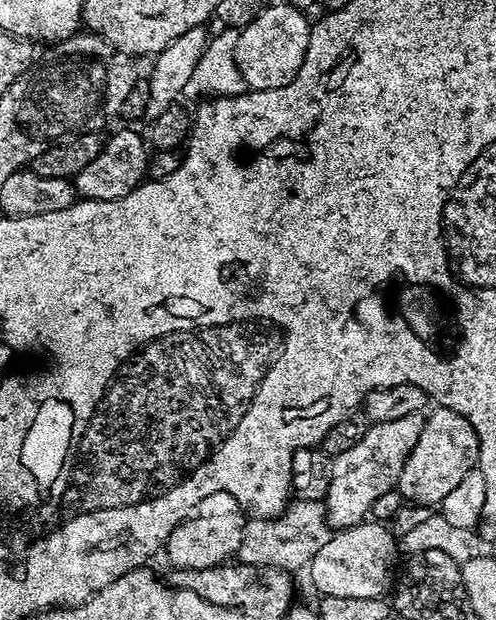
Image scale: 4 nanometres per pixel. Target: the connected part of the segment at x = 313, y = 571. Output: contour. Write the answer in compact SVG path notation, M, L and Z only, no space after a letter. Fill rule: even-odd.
M370 520L333 533L308 566L313 586L322 596L372 598L385 597L395 585L398 540L383 523Z

